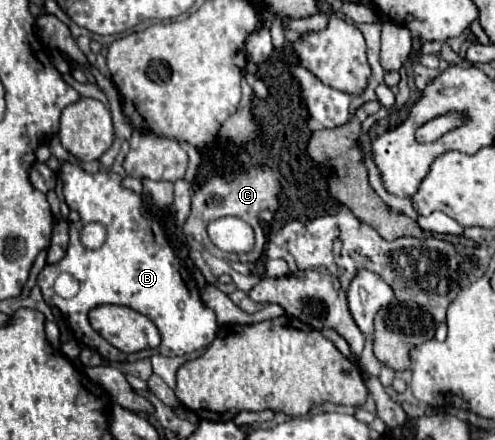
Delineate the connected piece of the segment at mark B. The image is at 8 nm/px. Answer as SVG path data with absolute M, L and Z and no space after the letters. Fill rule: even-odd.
M64 163L62 169L60 169L60 177L62 177L62 183L64 183L64 197L66 197L66 203L70 209L74 209L80 213L80 223L72 225L72 231L70 231L70 247L64 255L62 261L58 263L52 263L52 265L46 265L38 277L38 285L42 289L42 295L44 295L44 301L48 305L54 305L58 307L66 317L68 317L68 323L76 335L76 339L80 343L84 343L86 347L92 347L96 349L104 359L108 361L136 361L136 359L144 359L144 357L150 357L150 355L186 355L186 353L192 353L192 351L198 351L198 349L204 349L208 347L214 339L216 339L216 331L218 331L218 323L216 323L216 315L212 309L208 309L202 299L200 299L200 291L198 291L198 285L196 285L196 279L192 277L192 273L186 269L186 265L178 259L160 219L152 213L148 213L148 207L150 207L150 197L146 195L140 195L140 193L134 193L126 187L122 187L122 177L118 173L112 173L112 171L98 171L98 173L86 173L82 171L78 165L72 165L72 163ZM86 223L102 223L106 227L106 243L100 247L100 249L84 249L84 245L80 243L78 239L78 233L80 229L86 225ZM62 271L68 271L72 277L76 277L80 281L80 291L76 297L72 299L62 299L58 297L54 291L52 291L52 283L54 279L62 273ZM100 303L116 303L116 305L128 305L132 309L136 309L138 313L144 313L152 323L156 323L158 331L160 331L160 337L162 337L162 343L156 347L156 349L148 349L148 351L140 351L140 353L132 353L132 355L126 355L122 353L120 349L112 347L108 341L100 339L98 333L94 333L94 329L90 327L88 323L88 313L90 309L98 307Z

